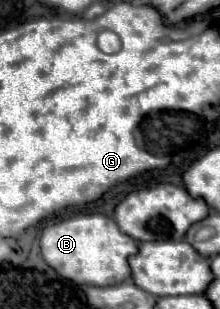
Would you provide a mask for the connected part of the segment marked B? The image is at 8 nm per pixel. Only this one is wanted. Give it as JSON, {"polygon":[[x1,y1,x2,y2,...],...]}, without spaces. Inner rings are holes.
{"polygon":[[77,214,47,226,41,234,41,256,43,260,65,280,79,286,113,286,131,278,127,258,137,254,137,242,125,236,113,218,103,214]]}

